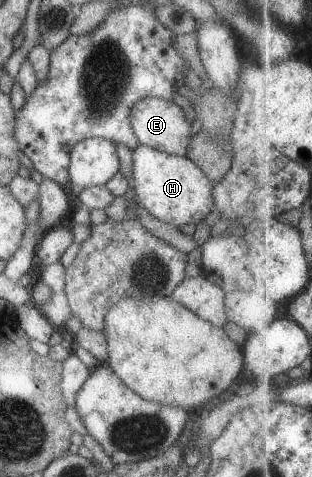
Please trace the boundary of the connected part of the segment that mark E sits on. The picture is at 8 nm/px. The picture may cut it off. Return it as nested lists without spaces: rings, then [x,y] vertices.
[[[163,98],[137,100],[130,107],[130,124],[140,144],[174,156],[187,157],[191,136],[190,123],[174,101],[167,101]]]

